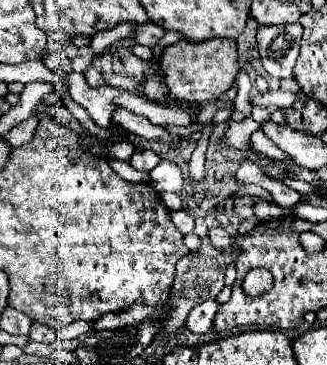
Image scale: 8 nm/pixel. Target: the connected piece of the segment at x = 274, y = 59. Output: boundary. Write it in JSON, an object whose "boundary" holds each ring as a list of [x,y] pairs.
{"boundary":[[[300,23],[258,27],[256,33],[258,51],[268,75],[276,79],[292,77],[292,67],[296,65],[300,51],[300,39],[302,39]]]}

